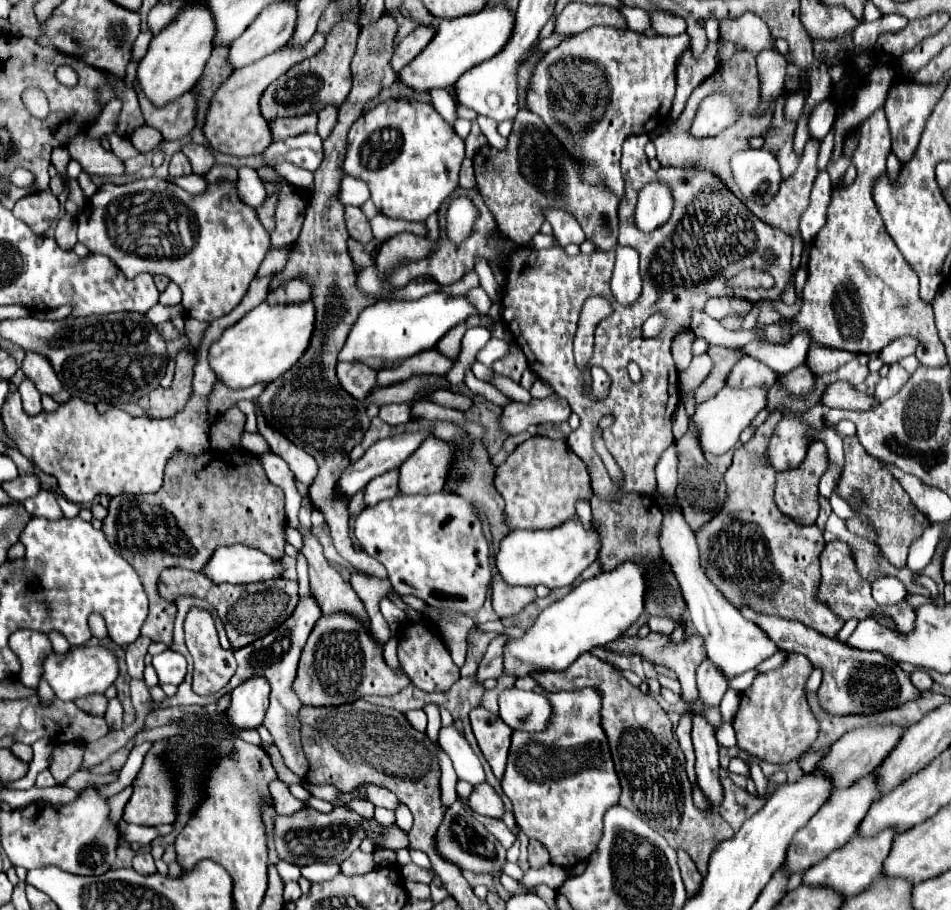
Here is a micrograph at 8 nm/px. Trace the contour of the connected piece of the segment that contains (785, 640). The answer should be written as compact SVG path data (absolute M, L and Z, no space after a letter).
M748 611L748 619L762 627L780 649L802 653L812 661L814 667L822 669L824 679L818 689L818 703L830 715L868 715L900 707L902 703L920 697L920 691L916 691L916 687L912 685L910 675L902 671L892 657L886 657L880 651L852 649L838 639L830 639L812 631L810 627L804 627L798 621L756 615L754 611Z

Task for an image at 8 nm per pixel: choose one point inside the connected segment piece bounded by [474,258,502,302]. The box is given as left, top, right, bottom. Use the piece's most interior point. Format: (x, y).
(487, 281)

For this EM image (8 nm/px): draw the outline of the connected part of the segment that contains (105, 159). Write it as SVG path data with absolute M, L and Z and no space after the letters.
M86 133L76 135L66 149L90 175L122 175L124 173L124 163L112 151L104 151L102 145L96 139L88 137Z

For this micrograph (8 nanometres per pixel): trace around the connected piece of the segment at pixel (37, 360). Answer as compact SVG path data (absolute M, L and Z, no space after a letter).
M26 353L26 361L22 361L22 371L42 395L54 397L62 391L62 383L58 381L52 365L48 363L48 359L44 359L44 355Z

